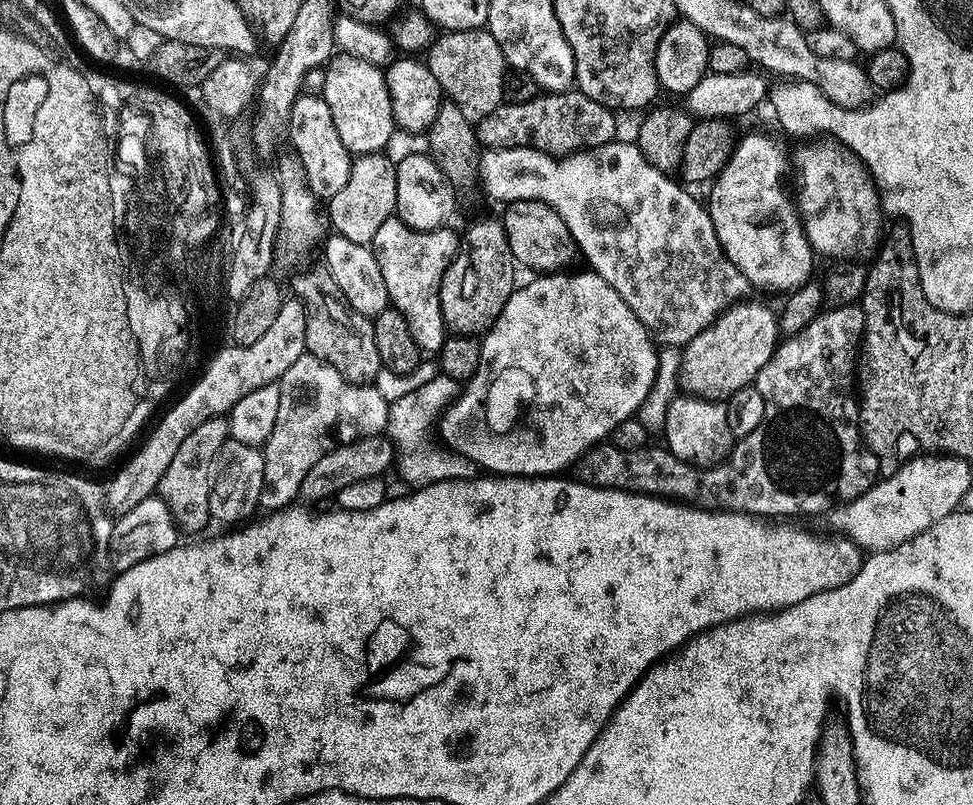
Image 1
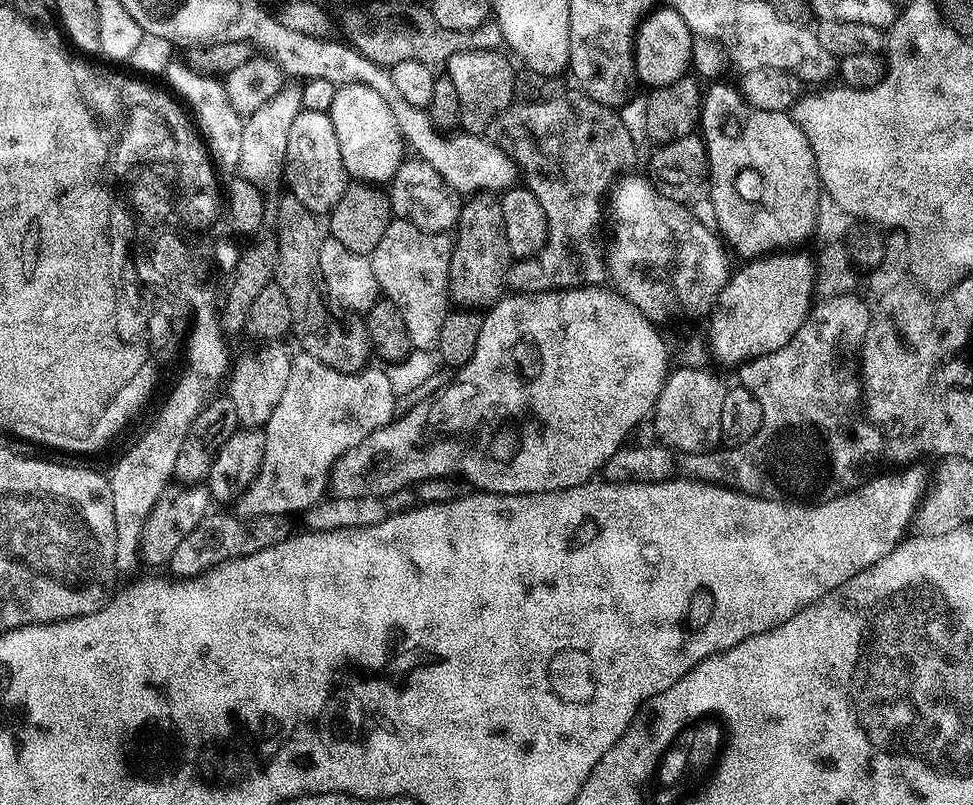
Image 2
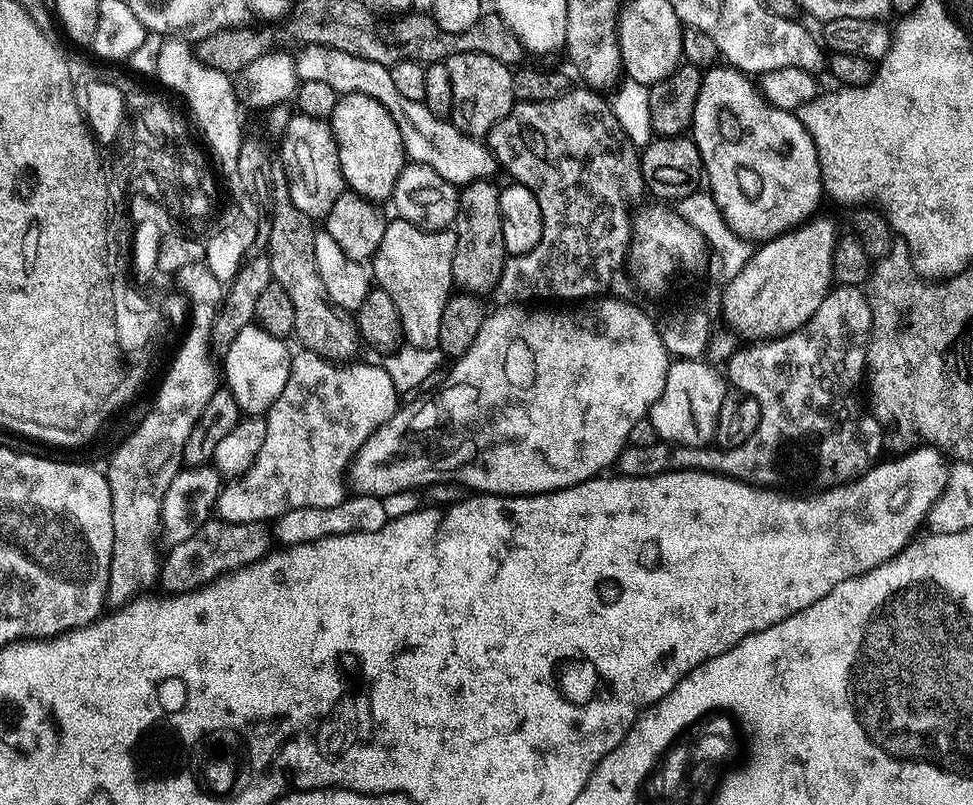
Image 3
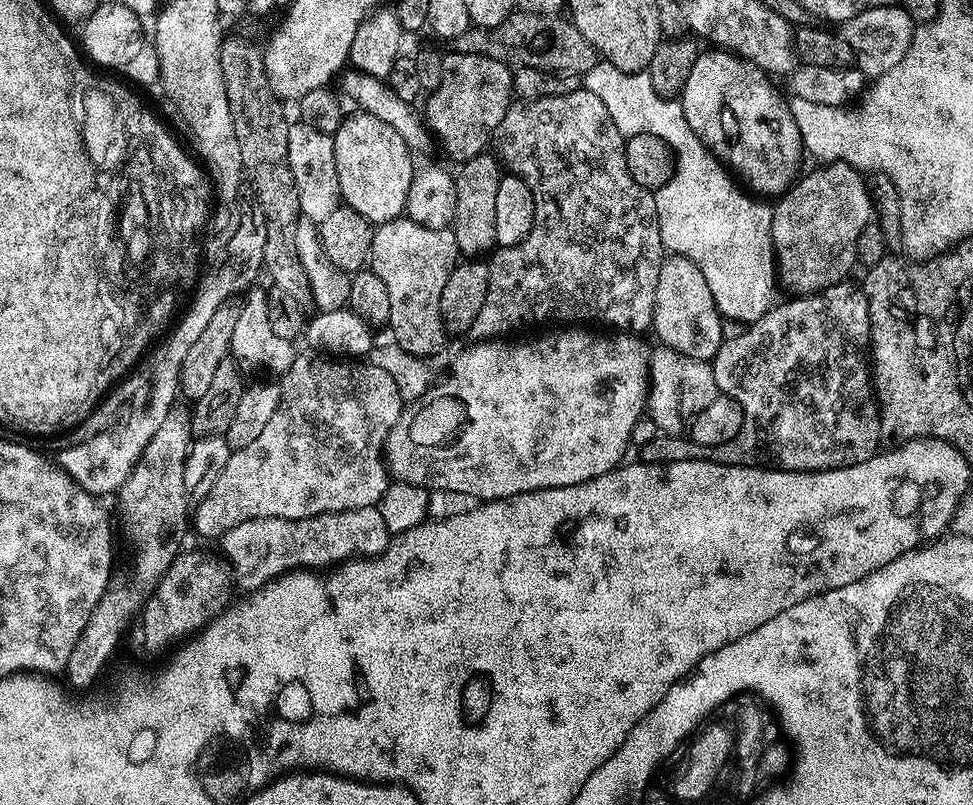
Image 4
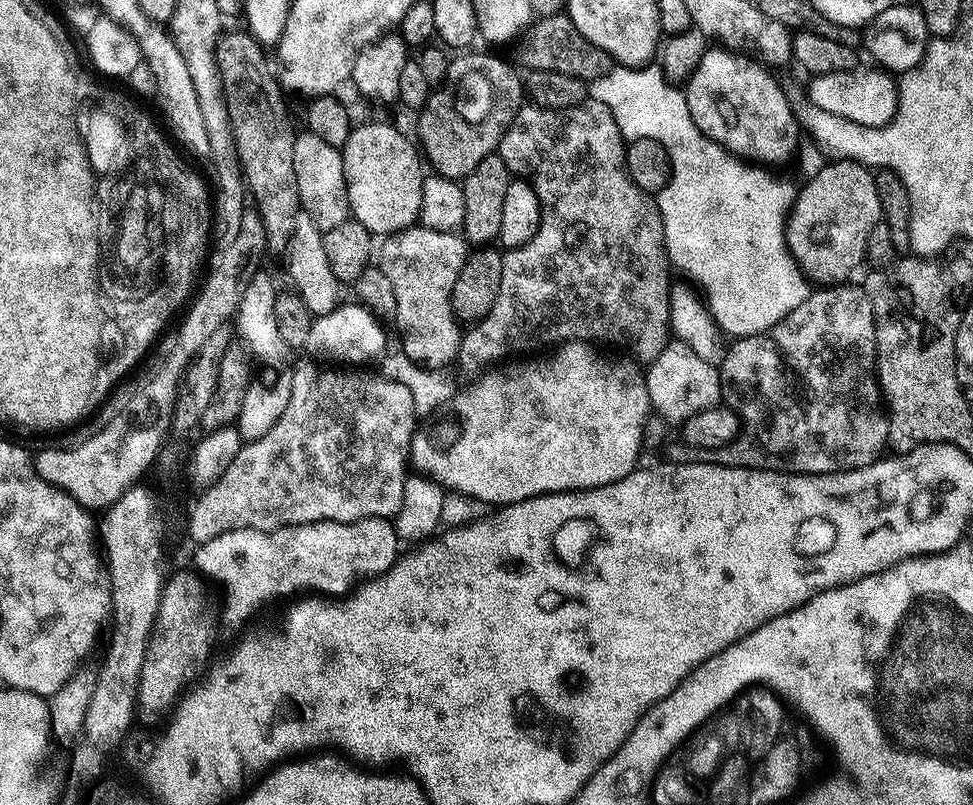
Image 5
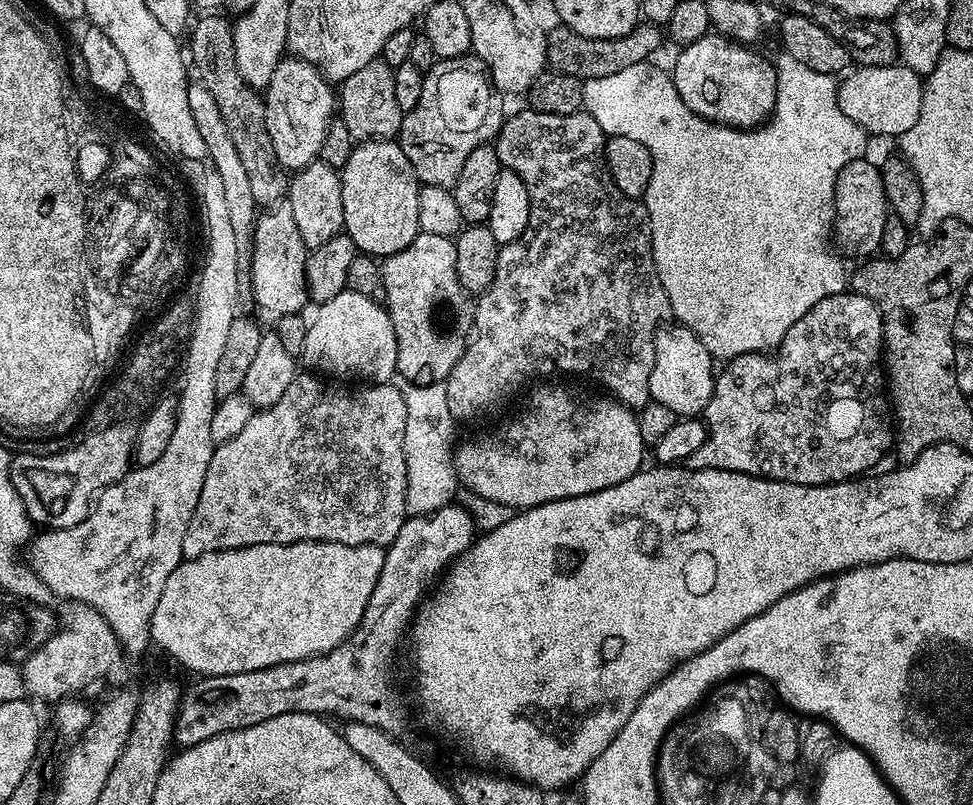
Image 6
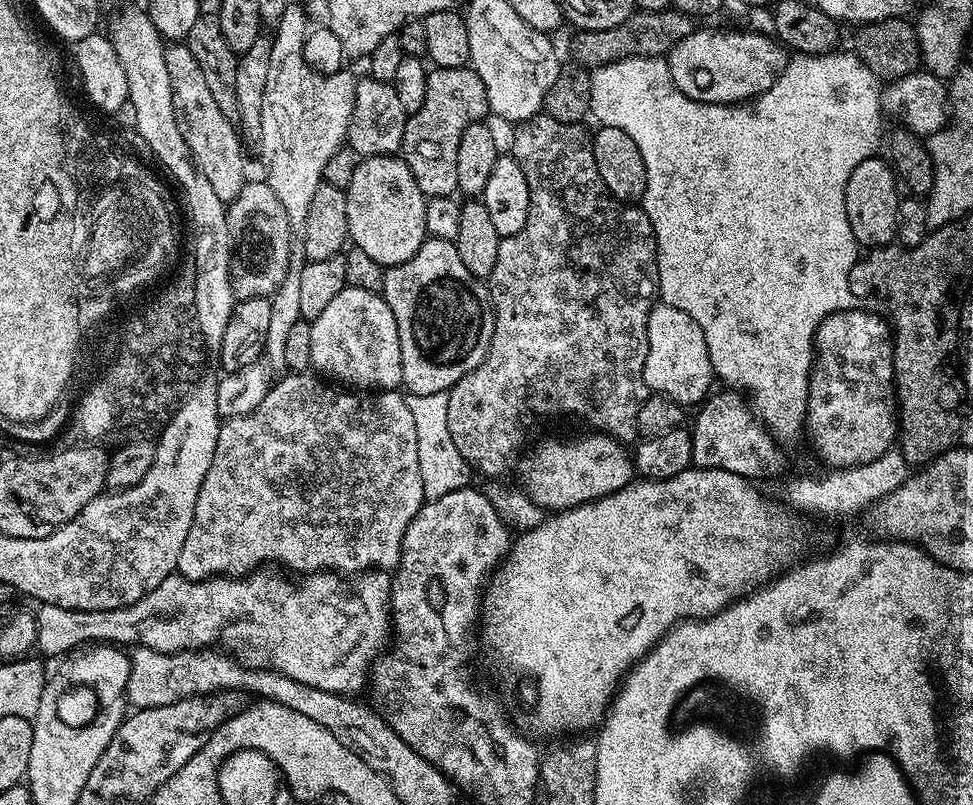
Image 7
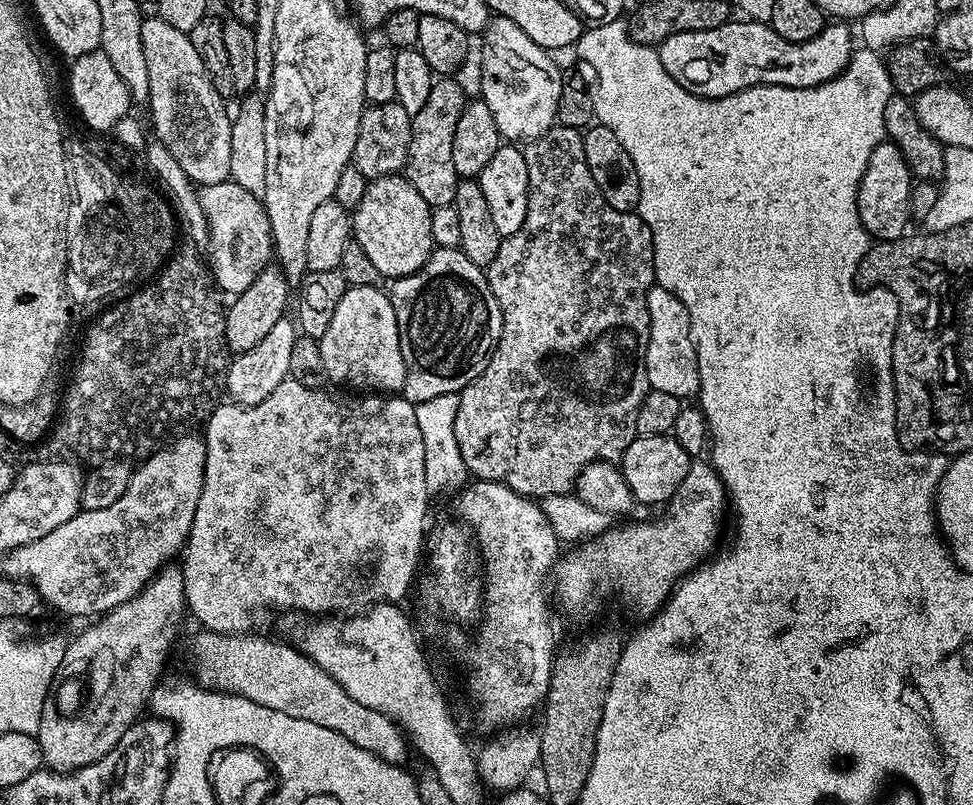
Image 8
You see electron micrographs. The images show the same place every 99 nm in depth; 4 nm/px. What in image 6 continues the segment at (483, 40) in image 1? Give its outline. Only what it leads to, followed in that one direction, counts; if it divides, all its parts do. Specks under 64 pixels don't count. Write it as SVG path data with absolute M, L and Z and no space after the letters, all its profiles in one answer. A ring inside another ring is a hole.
M444 66L439 70L432 70L424 77L422 98L418 98L418 106L404 114L400 124L398 143L406 158L410 158L410 166L414 166L414 174L421 185L442 186L453 188L458 182L458 174L462 174L462 166L466 158L478 146L489 143L500 133L504 125L505 97L496 91L496 85L483 71L475 72L472 68L456 68L460 66Z

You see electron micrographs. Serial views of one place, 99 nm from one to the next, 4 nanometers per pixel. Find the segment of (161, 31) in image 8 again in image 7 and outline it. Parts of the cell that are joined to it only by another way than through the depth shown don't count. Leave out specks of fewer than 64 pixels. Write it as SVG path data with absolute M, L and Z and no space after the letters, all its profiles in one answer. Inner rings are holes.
M172 46L167 49L166 70L170 70L174 118L180 123L182 138L186 138L186 146L192 151L192 160L198 171L210 178L210 186L214 186L218 198L230 202L246 183L243 148L245 145L242 143L237 125L230 119L229 113L218 110L218 102L214 102L209 88L206 87L202 66L198 66L198 58L190 54L188 47Z

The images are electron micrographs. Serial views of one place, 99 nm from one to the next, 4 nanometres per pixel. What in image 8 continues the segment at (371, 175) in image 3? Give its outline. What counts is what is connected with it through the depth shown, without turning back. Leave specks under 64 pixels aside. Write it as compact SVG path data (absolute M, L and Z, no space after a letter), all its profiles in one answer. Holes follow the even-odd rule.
M407 175L377 176L369 179L368 189L351 213L352 235L355 243L366 250L366 255L378 266L385 278L414 274L434 251L430 234L432 209L426 198L414 190Z

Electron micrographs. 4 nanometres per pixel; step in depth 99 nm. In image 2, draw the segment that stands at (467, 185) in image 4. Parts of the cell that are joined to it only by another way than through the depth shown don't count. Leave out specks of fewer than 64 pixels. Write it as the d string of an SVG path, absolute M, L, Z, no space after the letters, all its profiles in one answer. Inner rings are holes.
M491 192L467 197L460 205L460 221L454 229L454 243L448 275L448 299L460 310L487 310L505 295L508 269L514 257L506 242L506 222L499 199Z

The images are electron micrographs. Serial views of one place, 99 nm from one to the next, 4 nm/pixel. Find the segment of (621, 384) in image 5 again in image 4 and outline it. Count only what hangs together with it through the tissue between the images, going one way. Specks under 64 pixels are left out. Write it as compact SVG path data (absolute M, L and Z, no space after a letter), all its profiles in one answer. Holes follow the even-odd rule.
M564 326L561 332L548 332L545 336L536 336L533 340L508 340L512 338L489 338L476 343L468 348L456 361L452 364L452 373L445 378L444 381L437 383L435 386L428 389L424 400L416 409L411 411L405 410L401 412L398 422L388 432L386 441L386 449L388 448L388 464L392 467L392 472L400 480L405 480L408 484L425 484L428 488L441 488L444 492L461 492L464 496L477 496L477 501L483 502L486 500L501 500L507 496L517 496L523 492L533 492L534 490L542 490L543 488L557 488L558 486L574 486L578 482L586 482L598 478L602 474L612 471L625 459L624 455L628 452L628 443L632 440L632 431L636 428L636 423L640 420L640 415L645 415L646 405L648 403L648 393L650 391L650 348L649 345L644 345L639 335L633 334L628 330L613 331L613 336L607 336L604 332L591 332L591 327L588 326Z

